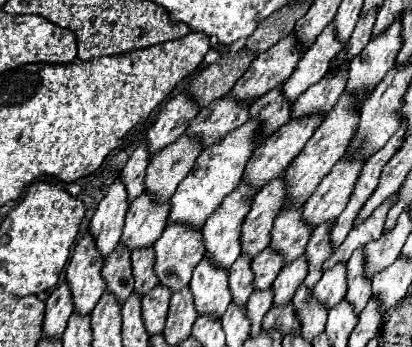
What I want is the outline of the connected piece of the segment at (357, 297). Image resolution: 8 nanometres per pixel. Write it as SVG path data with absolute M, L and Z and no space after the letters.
M364 248L356 250L352 254L352 258L348 260L348 302L352 302L354 310L360 314L360 310L364 310L366 302L372 296L372 286L370 286L370 278L364 272Z

